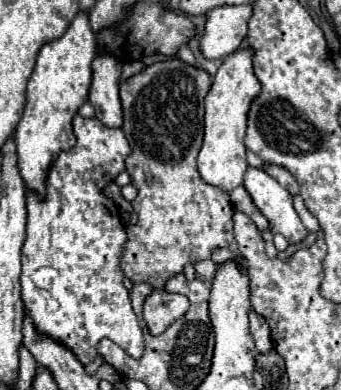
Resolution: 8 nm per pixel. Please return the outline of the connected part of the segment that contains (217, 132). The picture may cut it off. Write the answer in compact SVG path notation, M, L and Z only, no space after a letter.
M239 49L225 57L223 65L217 69L213 77L209 93L205 95L205 139L197 157L197 169L205 183L229 193L243 183L243 175L247 171L243 145L247 111L253 97L257 97L261 91L261 83L257 81L251 67L251 57L251 49Z

